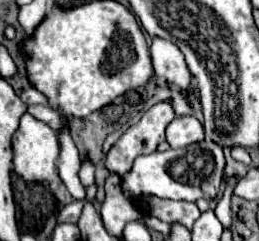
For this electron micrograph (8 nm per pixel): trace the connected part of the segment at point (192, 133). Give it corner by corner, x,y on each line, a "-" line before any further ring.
195,116
175,118
167,126
167,142
171,144
171,148
183,148
195,142
201,142
203,138
205,138
203,124

